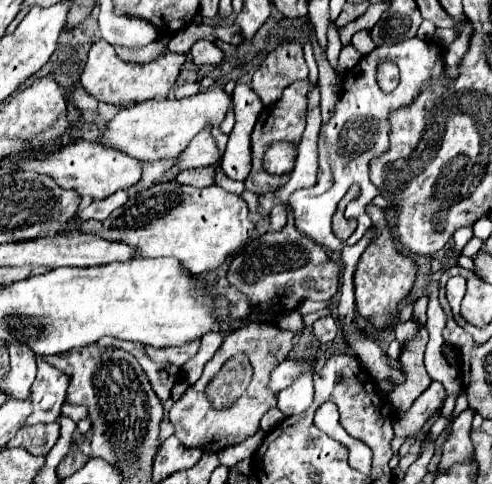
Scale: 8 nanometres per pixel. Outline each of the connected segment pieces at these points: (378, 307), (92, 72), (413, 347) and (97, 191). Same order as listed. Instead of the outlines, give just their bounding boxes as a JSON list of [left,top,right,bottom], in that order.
[[354,206,416,330],[82,40,184,108],[388,328,432,412],[20,140,142,200]]

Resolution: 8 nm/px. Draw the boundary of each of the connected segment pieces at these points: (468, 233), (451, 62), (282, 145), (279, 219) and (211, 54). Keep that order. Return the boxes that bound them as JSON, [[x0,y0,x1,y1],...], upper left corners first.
[[454,228,472,256],[444,36,468,78],[264,142,296,174],[270,206,286,232],[190,40,224,64]]

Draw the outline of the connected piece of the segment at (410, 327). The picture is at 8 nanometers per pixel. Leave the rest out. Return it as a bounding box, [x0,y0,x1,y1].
[394,320,419,340]

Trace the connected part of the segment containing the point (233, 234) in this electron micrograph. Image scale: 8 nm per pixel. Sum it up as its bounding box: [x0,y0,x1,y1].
[80,180,254,274]

